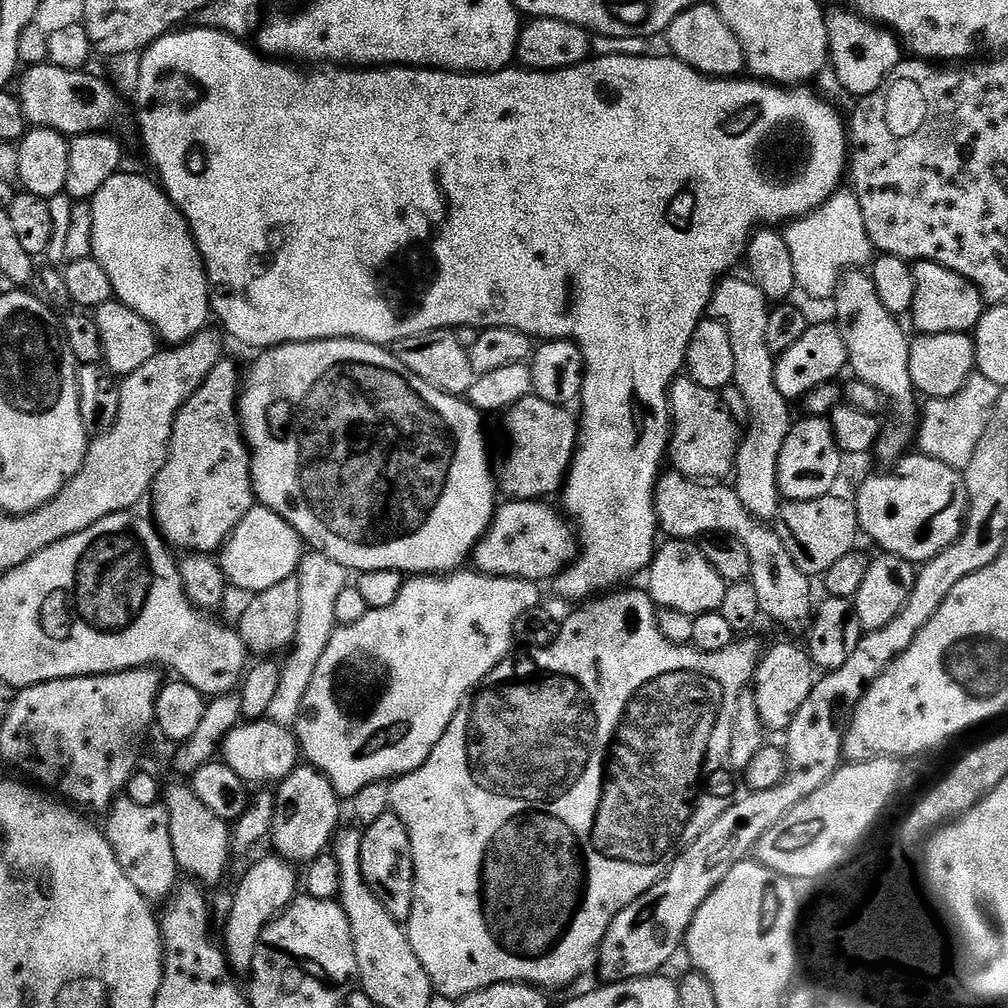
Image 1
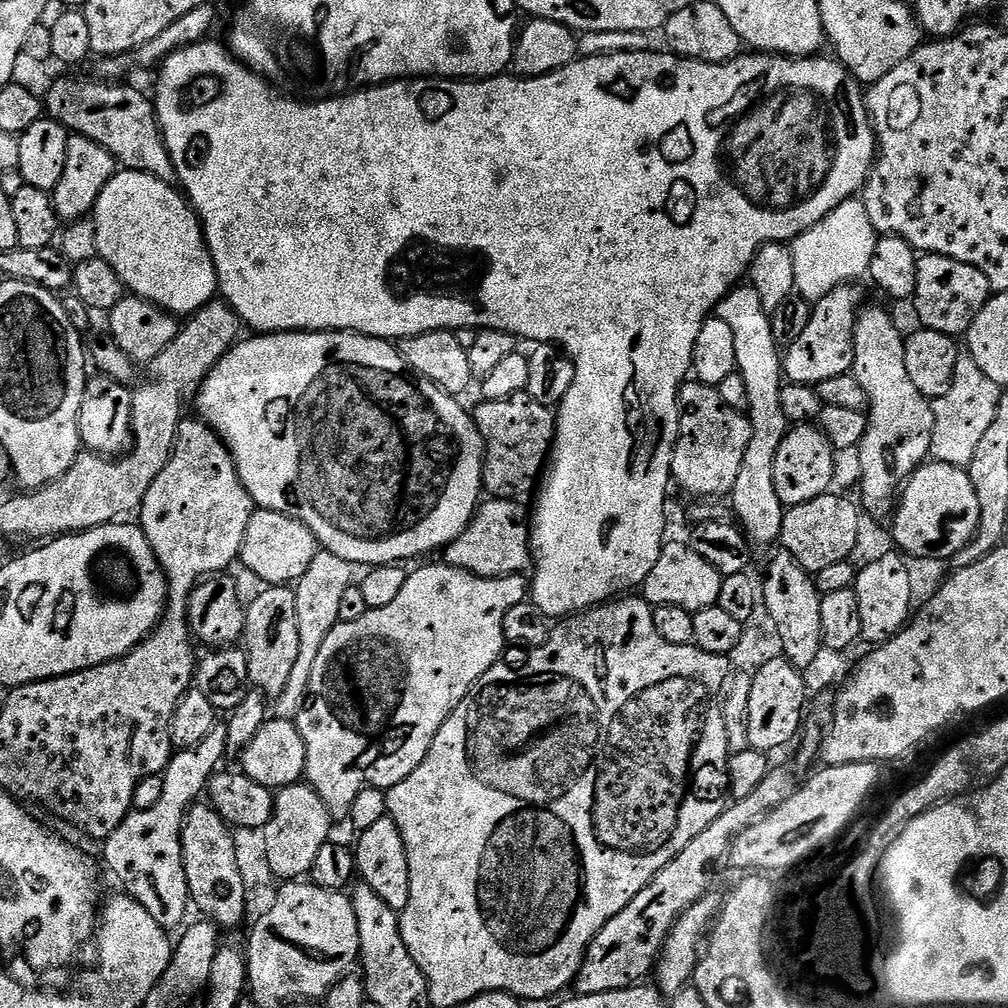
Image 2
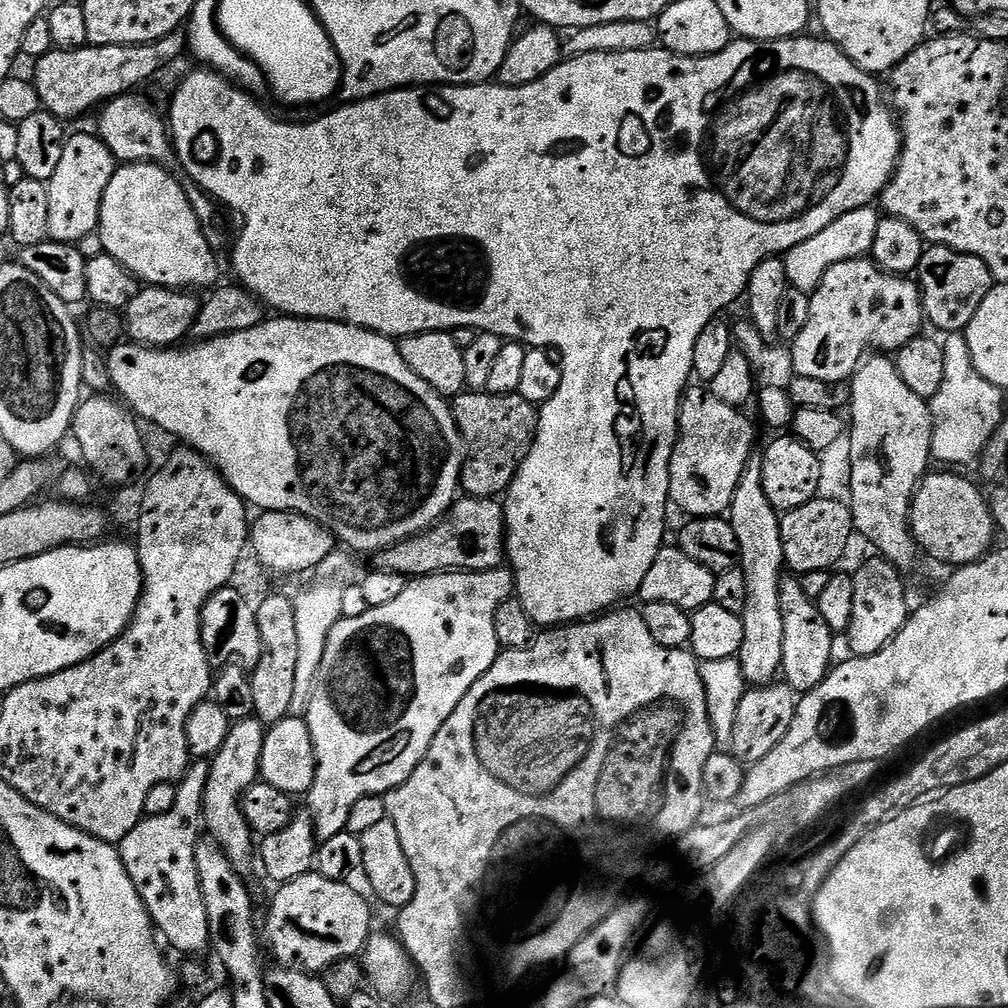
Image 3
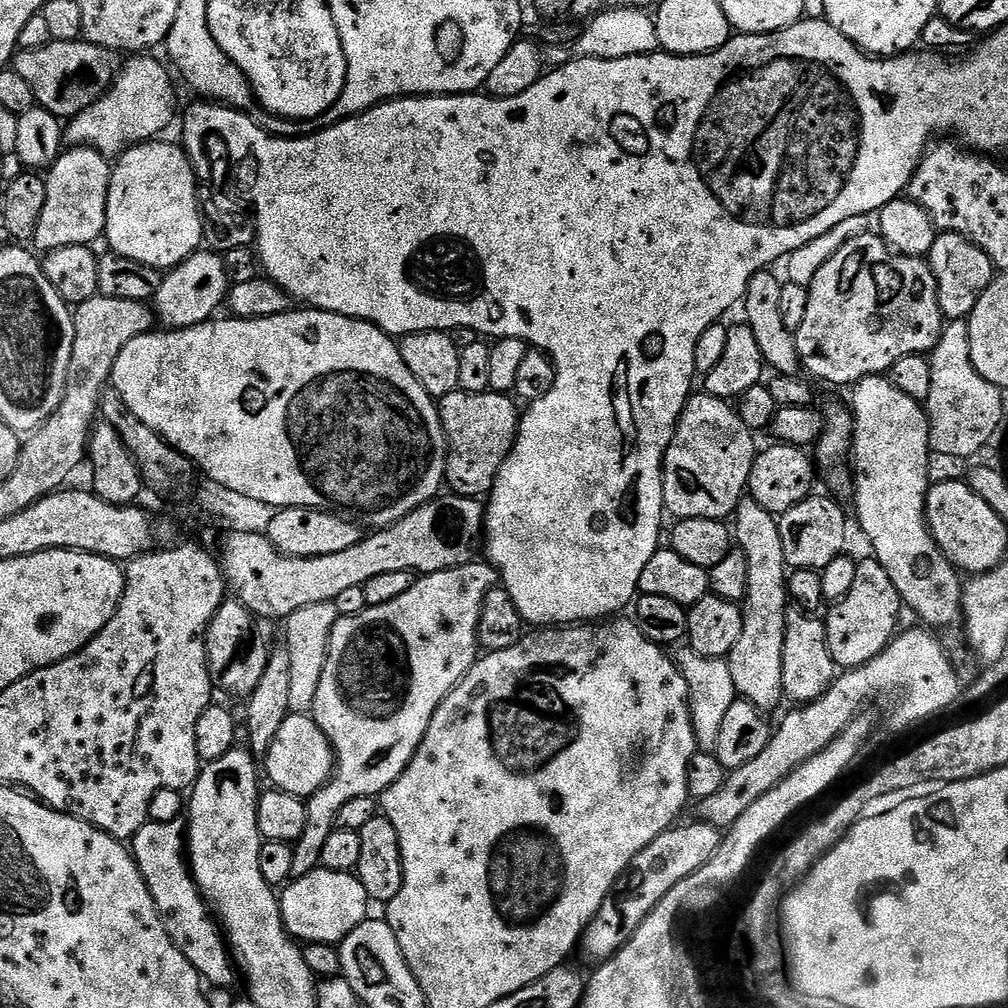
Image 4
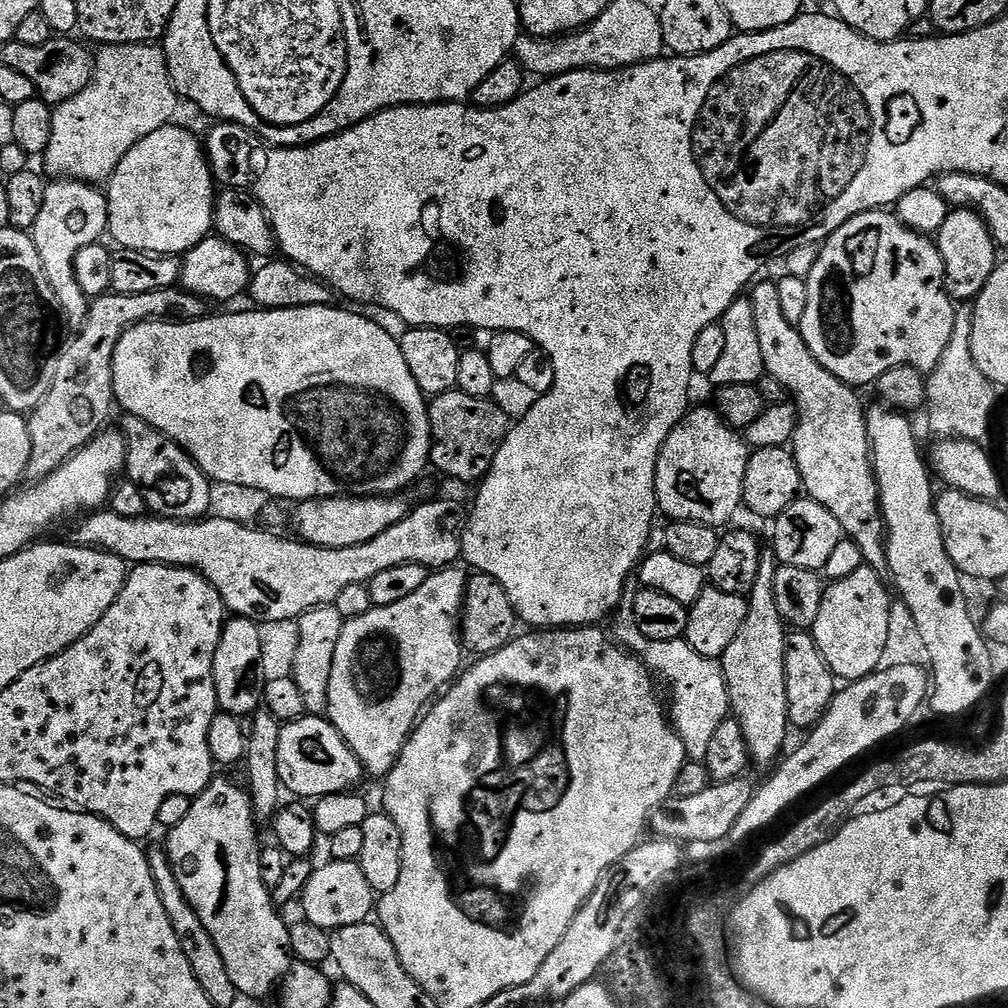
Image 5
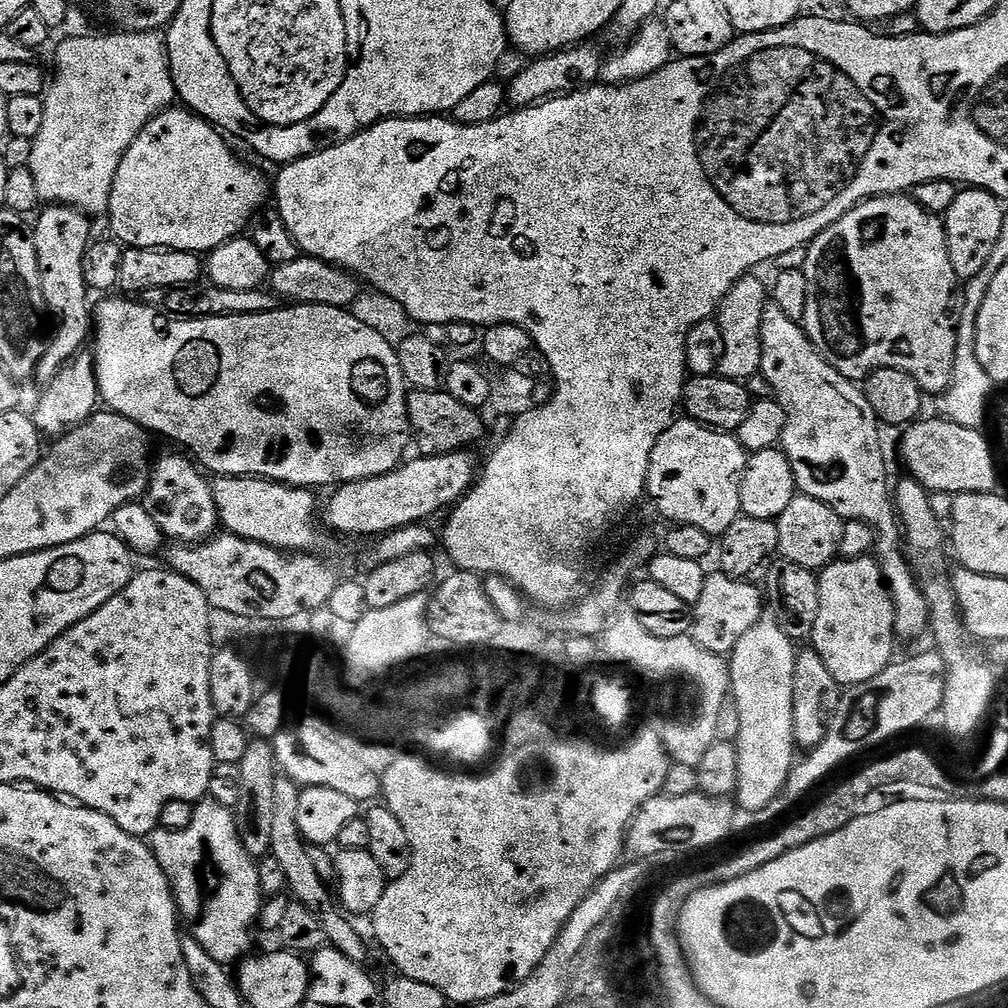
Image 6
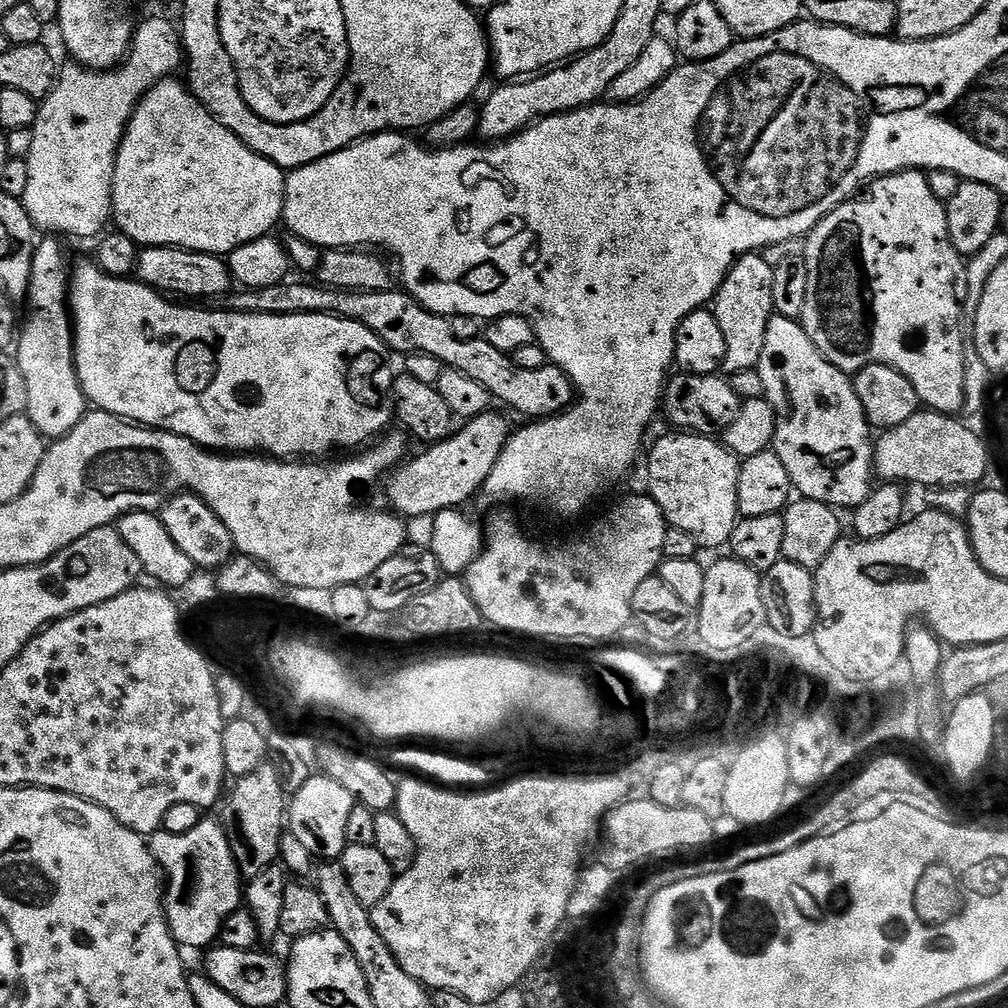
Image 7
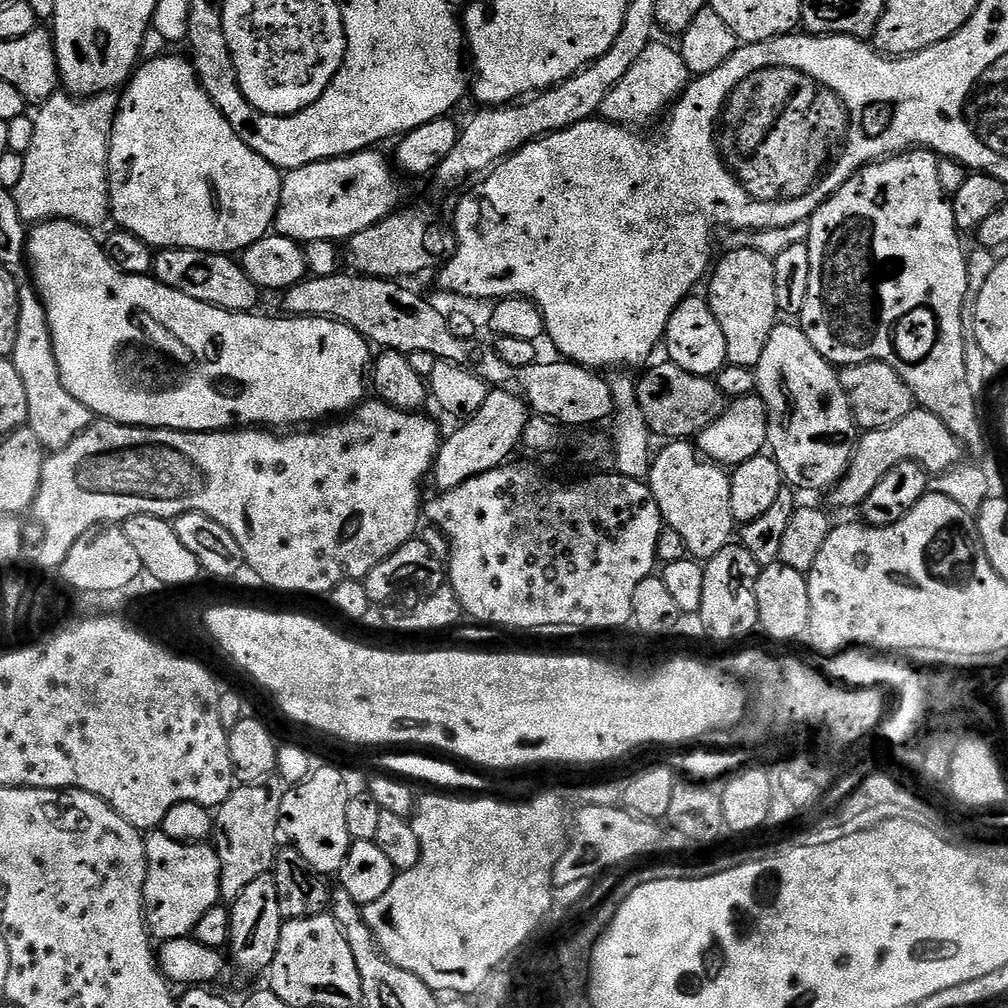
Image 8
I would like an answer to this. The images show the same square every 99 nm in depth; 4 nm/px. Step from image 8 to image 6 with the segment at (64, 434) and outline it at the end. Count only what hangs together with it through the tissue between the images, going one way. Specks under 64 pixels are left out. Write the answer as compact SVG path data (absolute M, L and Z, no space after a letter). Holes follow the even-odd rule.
M63 206L45 207L35 220L32 237L34 250L38 254L38 274L42 274L42 298L46 298L48 312L56 315L57 320L56 333L53 336L51 333L50 339L45 343L44 357L36 367L35 379L49 382L55 379L68 361L82 351L87 345L84 343L87 340L89 343L94 332L94 304L93 301L88 301L90 289L86 274L82 274L86 250L94 240L93 221L76 208Z

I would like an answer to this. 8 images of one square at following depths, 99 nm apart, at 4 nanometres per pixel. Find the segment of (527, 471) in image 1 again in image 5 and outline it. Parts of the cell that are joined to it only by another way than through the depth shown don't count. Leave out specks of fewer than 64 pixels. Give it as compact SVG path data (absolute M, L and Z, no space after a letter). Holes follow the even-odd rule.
M459 390L438 394L428 400L433 443L430 464L433 469L437 468L442 475L464 484L475 485L487 476L510 427L507 414L494 401L492 398L474 398Z

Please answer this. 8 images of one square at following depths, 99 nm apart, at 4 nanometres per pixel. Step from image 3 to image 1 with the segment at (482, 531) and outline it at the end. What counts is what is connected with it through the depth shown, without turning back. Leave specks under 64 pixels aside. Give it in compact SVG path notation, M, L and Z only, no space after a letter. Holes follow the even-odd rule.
M508 500L501 503L486 534L472 549L470 560L476 563L473 564L475 571L485 576L533 582L551 581L559 576L578 555L578 536L573 525L557 512L544 500Z

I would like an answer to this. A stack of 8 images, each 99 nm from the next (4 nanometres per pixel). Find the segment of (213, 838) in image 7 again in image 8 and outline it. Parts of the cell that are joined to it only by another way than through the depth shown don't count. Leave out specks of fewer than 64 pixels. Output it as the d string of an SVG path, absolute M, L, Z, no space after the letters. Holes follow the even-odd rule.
M152 830L144 836L144 849L148 859L146 886L144 887L144 917L148 923L148 934L153 941L177 940L183 936L191 937L198 922L206 918L212 908L221 903L220 859L211 843L183 844L170 838L163 830Z

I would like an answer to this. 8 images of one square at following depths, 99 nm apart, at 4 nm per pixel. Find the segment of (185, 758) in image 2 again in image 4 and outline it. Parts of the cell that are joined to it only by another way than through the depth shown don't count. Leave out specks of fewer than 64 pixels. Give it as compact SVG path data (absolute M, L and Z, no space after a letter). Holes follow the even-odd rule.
M179 819L144 824L142 830L138 830L138 834L132 837L130 851L150 890L150 896L154 898L154 906L158 906L166 934L170 934L178 950L186 954L190 966L198 970L201 981L208 986L213 984L216 988L228 988L235 980L237 983L238 972L227 939L192 876L185 821Z

